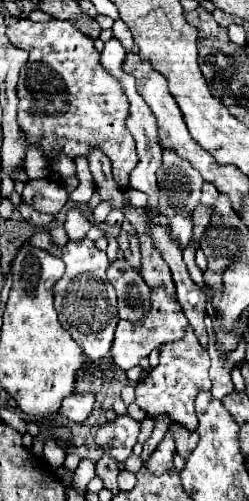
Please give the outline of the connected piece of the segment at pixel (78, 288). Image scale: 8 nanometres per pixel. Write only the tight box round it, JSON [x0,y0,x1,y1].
[54,240,118,360]

